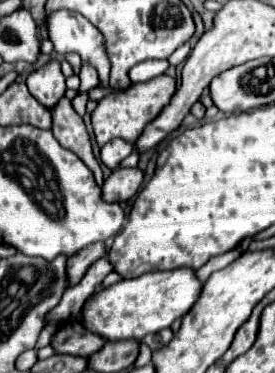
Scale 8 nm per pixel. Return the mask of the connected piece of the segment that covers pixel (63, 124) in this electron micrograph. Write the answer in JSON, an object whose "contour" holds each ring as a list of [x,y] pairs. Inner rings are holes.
{"contour":[[[63,97],[63,101],[59,101],[59,105],[53,109],[53,135],[59,139],[59,143],[65,149],[73,151],[75,155],[79,155],[83,159],[83,163],[93,171],[97,185],[101,187],[103,171],[91,151],[89,133],[85,129],[83,119],[75,113],[75,109],[67,97]]]}

